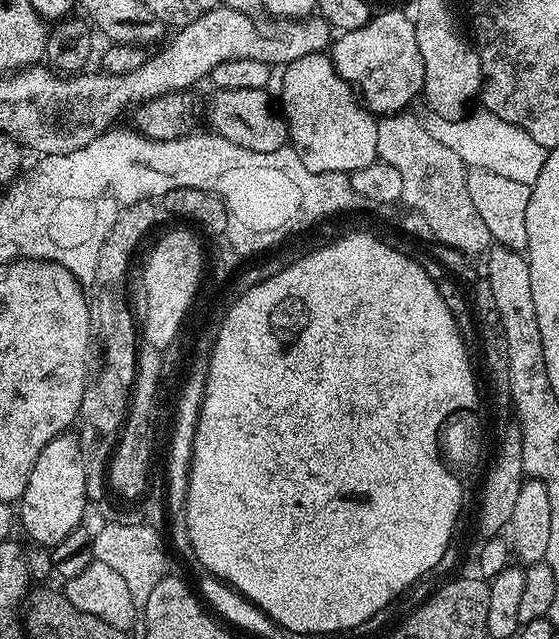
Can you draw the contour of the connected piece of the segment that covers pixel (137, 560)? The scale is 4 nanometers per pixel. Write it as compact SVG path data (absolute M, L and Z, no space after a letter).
M128 521L128 523L107 523L103 528L95 531L93 541L93 560L101 565L110 565L119 576L124 579L133 596L136 608L142 609L149 601L149 593L168 574L167 551L165 539L159 536L156 528L148 527L144 523Z

